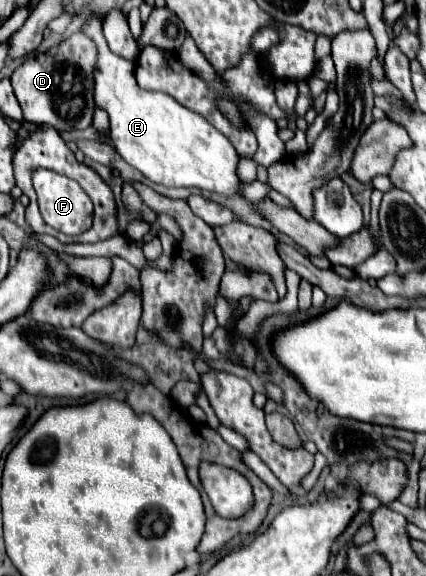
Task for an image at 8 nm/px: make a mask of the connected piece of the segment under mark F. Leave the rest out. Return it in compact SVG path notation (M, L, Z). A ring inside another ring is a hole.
M39 168L33 172L33 186L35 186L37 196L39 196L43 220L49 226L53 226L55 230L59 230L63 234L83 234L91 228L91 224L93 224L93 202L77 182L73 182L73 180L53 172L53 170Z

